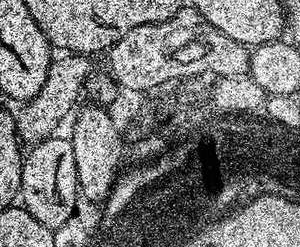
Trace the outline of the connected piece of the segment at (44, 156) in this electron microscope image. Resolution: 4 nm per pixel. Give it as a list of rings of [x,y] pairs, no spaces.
[[[60,137],[44,138],[23,155],[24,167],[18,195],[19,201],[24,209],[30,212],[30,216],[34,216],[38,224],[46,224],[46,228],[51,230],[56,230],[66,224],[66,220],[70,220],[76,210],[76,200],[80,197],[74,148],[67,137]]]

